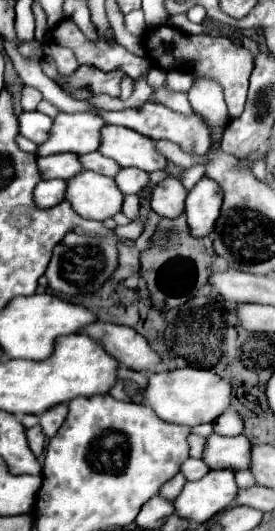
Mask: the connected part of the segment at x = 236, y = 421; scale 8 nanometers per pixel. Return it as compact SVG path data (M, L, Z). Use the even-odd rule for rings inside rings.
M228 408L224 414L220 414L214 420L214 432L222 434L222 436L238 436L238 434L242 434L240 416L234 410Z

